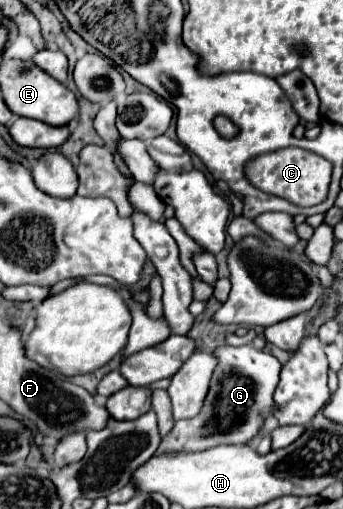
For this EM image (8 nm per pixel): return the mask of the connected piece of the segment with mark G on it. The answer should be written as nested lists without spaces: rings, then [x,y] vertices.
[[[220,345],[212,353],[218,359],[218,367],[214,369],[214,375],[210,379],[210,389],[204,399],[202,411],[192,419],[176,421],[172,431],[162,437],[156,455],[160,455],[162,451],[206,451],[218,445],[248,443],[260,433],[266,419],[272,417],[272,395],[282,367],[280,361],[274,355],[258,351],[250,345]]]

